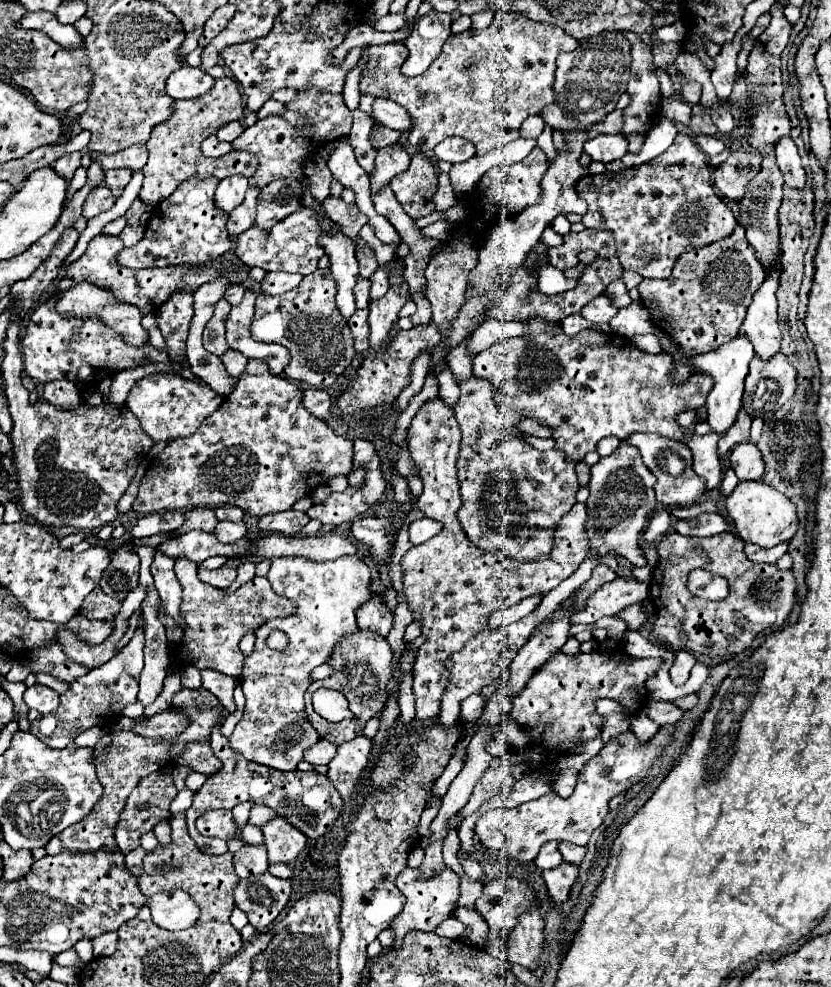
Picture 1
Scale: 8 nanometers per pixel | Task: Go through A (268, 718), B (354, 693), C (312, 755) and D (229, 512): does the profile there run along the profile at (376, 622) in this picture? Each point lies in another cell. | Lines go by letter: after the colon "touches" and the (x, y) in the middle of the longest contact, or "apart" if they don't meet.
A: touches (362, 607)
B: touches (372, 634)
C: apart
D: apart

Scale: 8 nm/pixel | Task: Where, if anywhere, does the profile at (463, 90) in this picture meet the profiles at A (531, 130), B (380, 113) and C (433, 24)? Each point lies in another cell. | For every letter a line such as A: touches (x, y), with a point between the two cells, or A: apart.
A: touches (526, 119)
B: touches (400, 106)
C: touches (428, 67)

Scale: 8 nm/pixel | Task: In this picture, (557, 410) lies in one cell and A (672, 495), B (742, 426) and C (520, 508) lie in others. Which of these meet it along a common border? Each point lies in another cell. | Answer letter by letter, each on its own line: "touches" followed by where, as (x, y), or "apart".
A: touches (680, 442)
B: touches (717, 448)
C: touches (495, 394)

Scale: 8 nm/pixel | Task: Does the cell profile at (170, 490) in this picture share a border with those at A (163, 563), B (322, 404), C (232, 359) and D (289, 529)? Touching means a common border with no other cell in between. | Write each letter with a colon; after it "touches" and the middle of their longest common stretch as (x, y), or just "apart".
A: apart
B: touches (309, 411)
C: touches (243, 370)
D: touches (275, 513)

